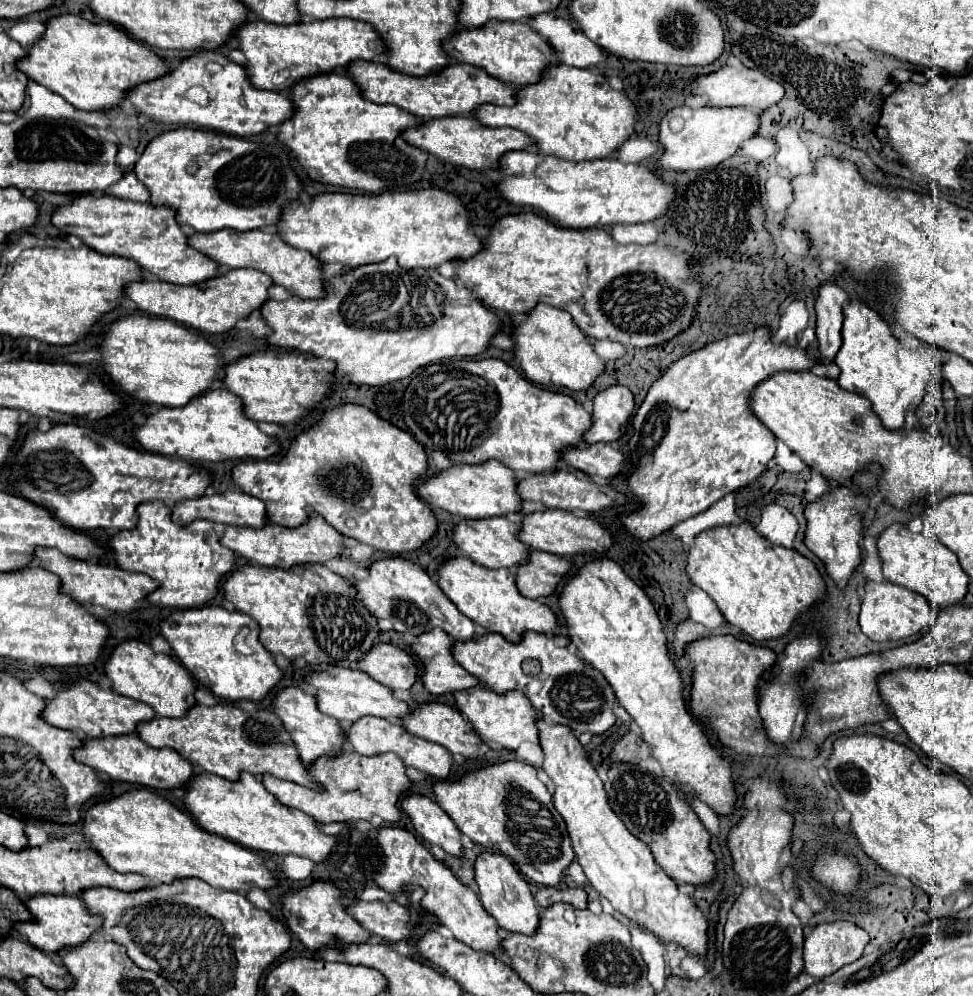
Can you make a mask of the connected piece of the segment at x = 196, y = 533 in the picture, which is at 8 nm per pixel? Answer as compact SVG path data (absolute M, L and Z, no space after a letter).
M144 502L138 506L138 526L124 530L110 540L110 550L122 570L142 572L158 580L162 586L148 596L152 604L170 608L206 606L220 590L226 574L236 564L236 554L220 544L218 530L208 520L196 520L186 528L172 522L172 506L164 502Z

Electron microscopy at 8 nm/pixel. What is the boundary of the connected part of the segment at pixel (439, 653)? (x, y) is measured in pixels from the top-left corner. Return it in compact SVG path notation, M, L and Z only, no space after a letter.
M434 628L428 634L416 636L416 640L418 642L412 646L412 652L418 656L416 660L426 668L422 674L422 682L428 692L442 696L480 684L476 676L466 672L454 660L454 638L450 638L444 630Z

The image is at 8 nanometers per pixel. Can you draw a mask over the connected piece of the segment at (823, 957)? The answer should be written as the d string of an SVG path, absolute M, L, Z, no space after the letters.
M850 922L820 924L820 926L816 926L812 930L812 934L804 942L804 972L814 976L814 978L830 976L836 970L840 970L842 966L852 964L858 958L862 958L868 940L870 940L870 936L862 928L858 928L858 926L850 924Z

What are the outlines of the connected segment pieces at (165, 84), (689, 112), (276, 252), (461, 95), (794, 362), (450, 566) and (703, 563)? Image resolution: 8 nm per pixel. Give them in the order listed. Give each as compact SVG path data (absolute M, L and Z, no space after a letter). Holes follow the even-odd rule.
M212 50L196 52L164 78L144 82L132 88L126 98L154 122L180 124L180 126L196 124L198 128L210 128L240 138L262 134L270 126L280 126L294 112L294 102L290 102L288 94L254 88L244 66ZM194 88L206 90L208 104L200 104L192 96Z
M724 66L718 72L696 78L690 84L676 82L674 88L690 90L692 94L706 94L708 104L703 108L680 106L662 118L658 138L666 152L660 158L660 166L668 170L704 170L728 160L742 142L758 134L759 113L780 102L784 96L782 84L744 66Z
M218 230L214 234L194 234L190 236L190 246L218 262L222 268L236 270L236 268L254 268L266 272L274 284L290 288L300 298L322 298L324 292L324 278L322 278L322 262L306 250L292 248L280 236L266 234L264 230Z
M354 62L348 68L348 76L360 86L362 94L376 104L394 104L422 120L434 120L444 116L462 116L474 114L482 104L494 106L514 106L516 104L516 88L510 84L492 78L486 70L472 64L452 64L444 68L436 76L408 76L388 68L382 62Z
M766 326L710 342L704 348L676 360L666 374L652 384L646 400L632 418L634 434L628 448L636 450L630 450L628 458L630 464L640 466L628 478L628 486L638 496L640 508L632 514L620 516L628 532L638 540L650 540L664 530L706 512L726 494L752 484L766 470L766 464L776 452L776 436L756 418L750 408L754 386L778 372L806 372L816 364L818 360L808 348L772 342L772 334Z
M452 558L438 570L438 586L458 606L458 610L486 632L502 634L508 642L518 644L532 630L538 634L554 634L558 628L556 614L542 602L524 598L516 588L516 576L508 568L488 570L468 558Z
M748 522L700 532L688 552L686 572L718 604L724 618L756 642L786 636L792 624L826 596L826 584L808 558L766 542Z

